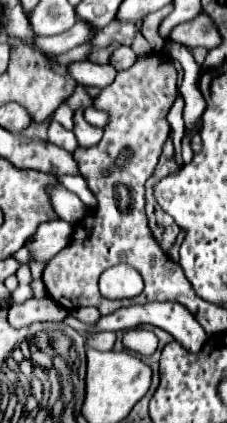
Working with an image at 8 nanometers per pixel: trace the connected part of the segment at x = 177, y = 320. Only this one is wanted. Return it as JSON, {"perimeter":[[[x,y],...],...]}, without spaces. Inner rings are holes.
{"perimeter":[[[146,303],[146,305],[132,305],[132,307],[120,307],[118,311],[114,311],[112,315],[106,315],[102,317],[94,327],[90,325],[84,325],[80,323],[78,319],[74,317],[66,317],[64,319],[70,327],[74,327],[78,333],[84,333],[84,331],[124,331],[126,329],[126,323],[128,325],[142,325],[142,323],[150,323],[154,327],[160,327],[164,331],[168,331],[170,335],[174,335],[174,339],[178,343],[182,343],[182,347],[186,347],[186,351],[194,353],[194,351],[200,351],[202,345],[206,343],[206,331],[202,331],[200,323],[194,319],[194,315],[190,315],[190,311],[186,311],[186,307],[182,307],[180,303]]]}

